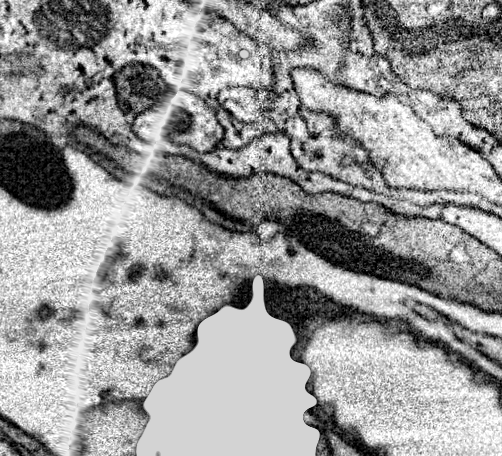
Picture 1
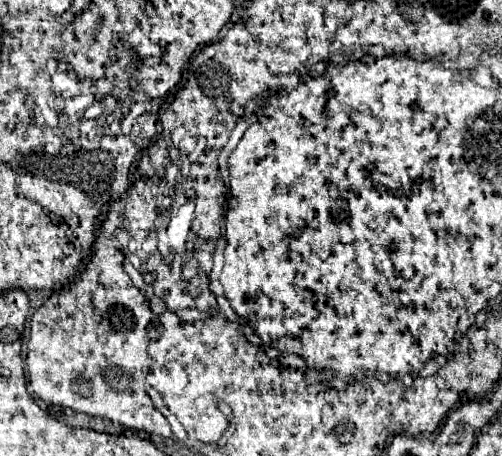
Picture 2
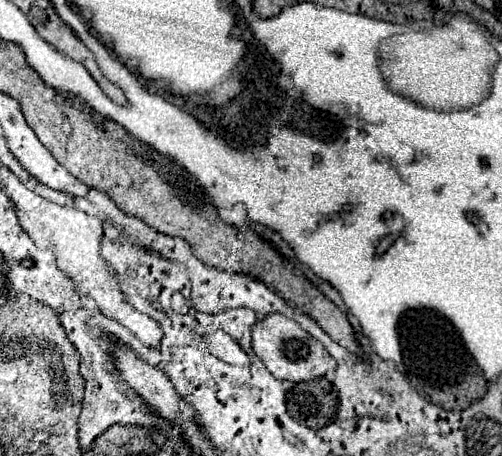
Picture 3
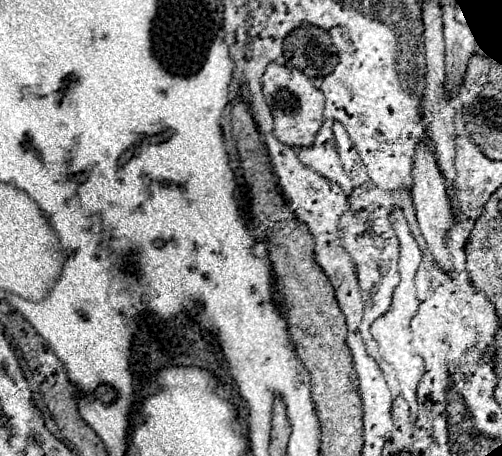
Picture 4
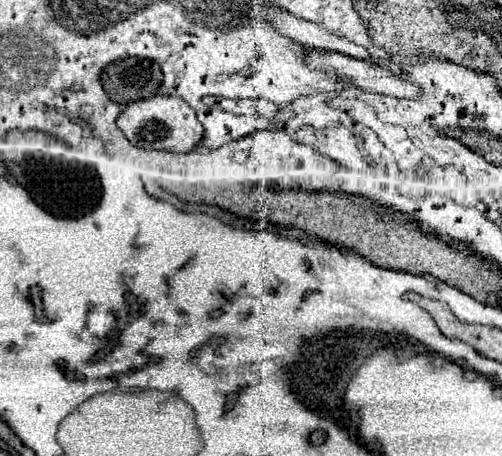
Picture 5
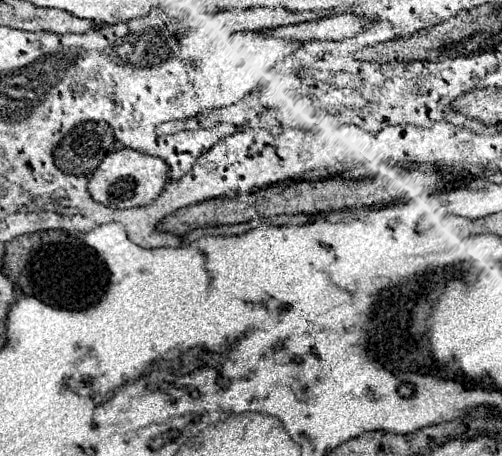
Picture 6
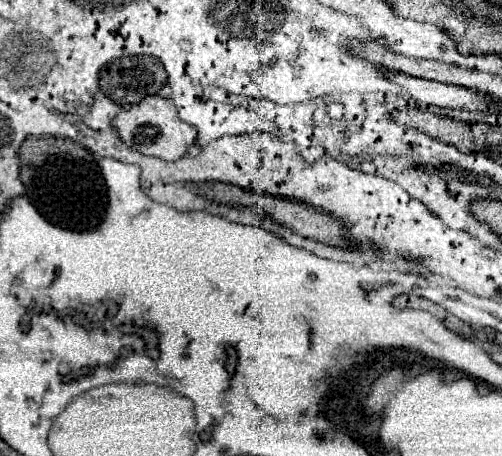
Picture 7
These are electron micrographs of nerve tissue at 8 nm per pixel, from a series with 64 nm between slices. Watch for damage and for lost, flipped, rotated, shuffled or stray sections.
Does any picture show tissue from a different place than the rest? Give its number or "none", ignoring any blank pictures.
2

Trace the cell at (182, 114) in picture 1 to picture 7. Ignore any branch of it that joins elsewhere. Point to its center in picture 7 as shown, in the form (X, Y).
(149, 127)

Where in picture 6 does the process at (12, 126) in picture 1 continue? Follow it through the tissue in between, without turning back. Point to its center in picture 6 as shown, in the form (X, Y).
(51, 267)

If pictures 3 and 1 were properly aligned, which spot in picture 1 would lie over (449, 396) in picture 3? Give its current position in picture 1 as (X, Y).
(9, 136)

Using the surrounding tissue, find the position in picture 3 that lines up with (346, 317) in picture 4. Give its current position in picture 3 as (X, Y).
(121, 216)

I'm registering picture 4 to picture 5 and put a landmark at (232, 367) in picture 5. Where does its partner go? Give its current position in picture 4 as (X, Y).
(122, 286)

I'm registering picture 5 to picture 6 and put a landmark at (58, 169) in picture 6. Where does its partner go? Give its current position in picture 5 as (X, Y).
(97, 87)

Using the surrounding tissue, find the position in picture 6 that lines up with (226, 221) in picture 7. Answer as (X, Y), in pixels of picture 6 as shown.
(229, 235)

